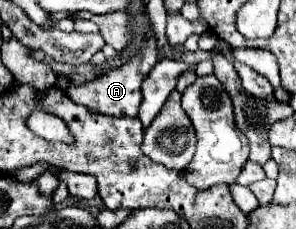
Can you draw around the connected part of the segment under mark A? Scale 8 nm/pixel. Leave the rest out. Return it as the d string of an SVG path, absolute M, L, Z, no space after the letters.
M150 25L150 31L146 33L146 37L142 39L140 49L120 67L110 67L104 73L96 75L92 81L86 81L82 85L70 85L68 87L68 95L72 101L82 103L86 107L90 107L92 111L104 113L104 115L114 115L114 117L136 117L138 115L138 107L142 101L142 93L140 93L140 85L142 81L148 77L150 69L154 67L158 57L158 47L156 47L156 33Z

